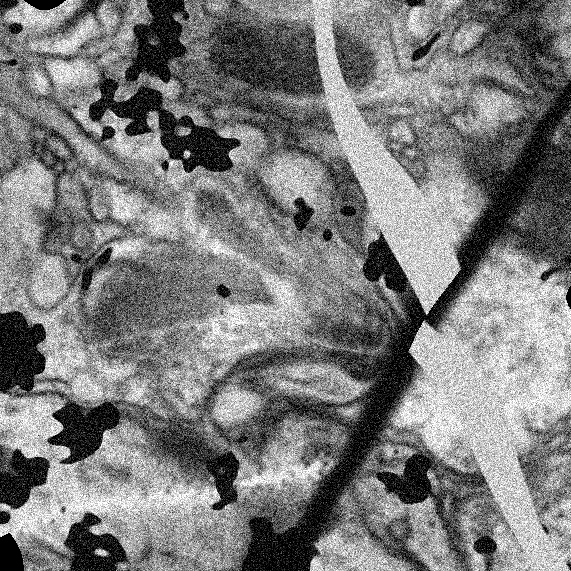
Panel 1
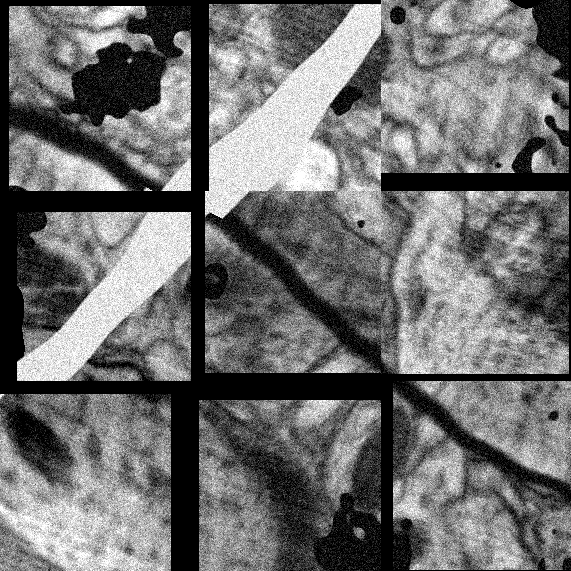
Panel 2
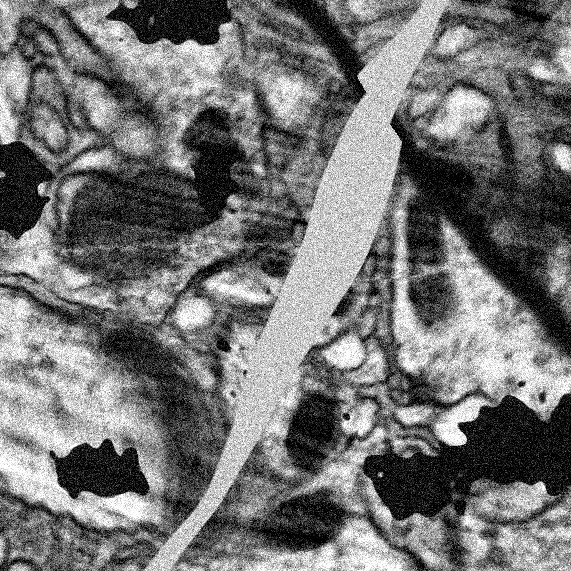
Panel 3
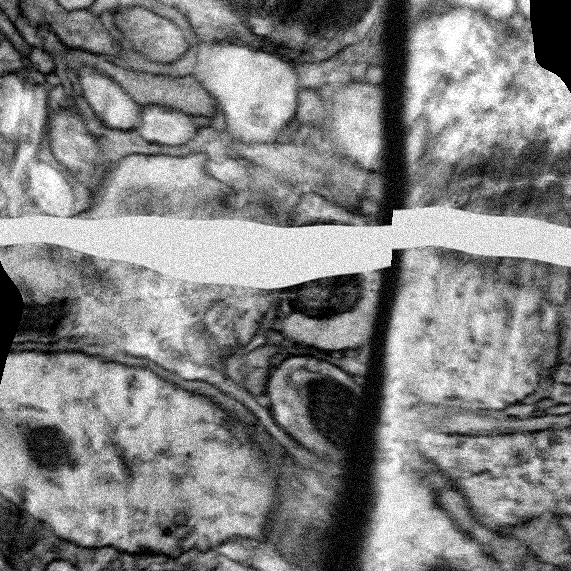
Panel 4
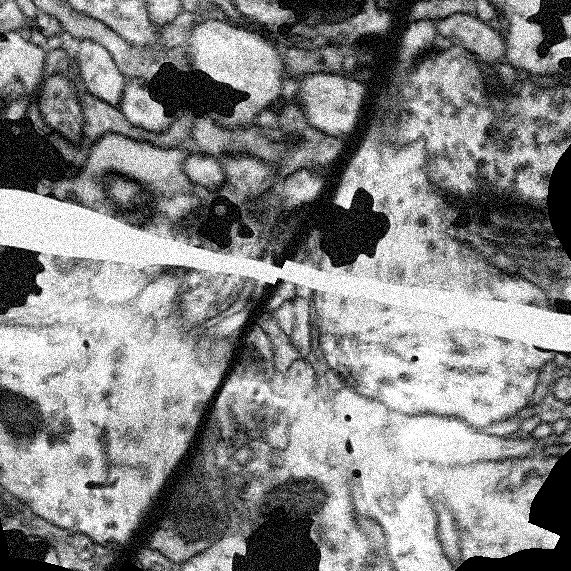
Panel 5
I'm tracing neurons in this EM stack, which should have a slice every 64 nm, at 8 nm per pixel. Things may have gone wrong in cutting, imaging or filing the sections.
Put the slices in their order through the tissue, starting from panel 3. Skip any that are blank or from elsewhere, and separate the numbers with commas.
3, 1, 2, 5, 4

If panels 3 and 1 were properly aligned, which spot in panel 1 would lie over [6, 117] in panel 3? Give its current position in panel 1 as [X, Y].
[33, 225]

